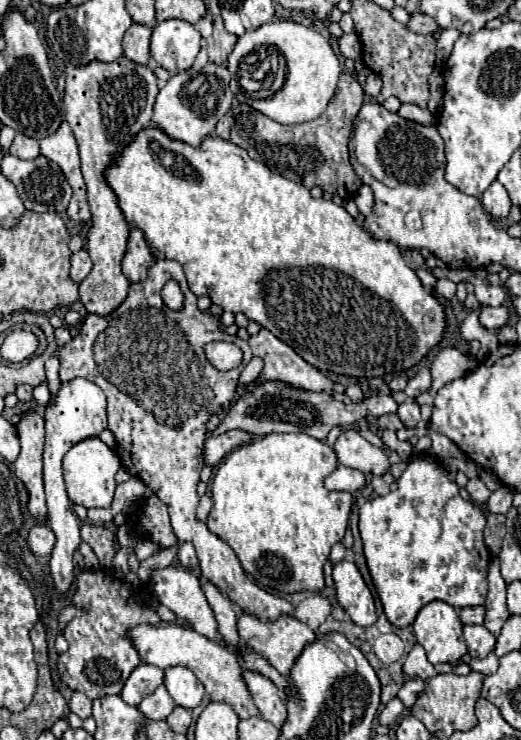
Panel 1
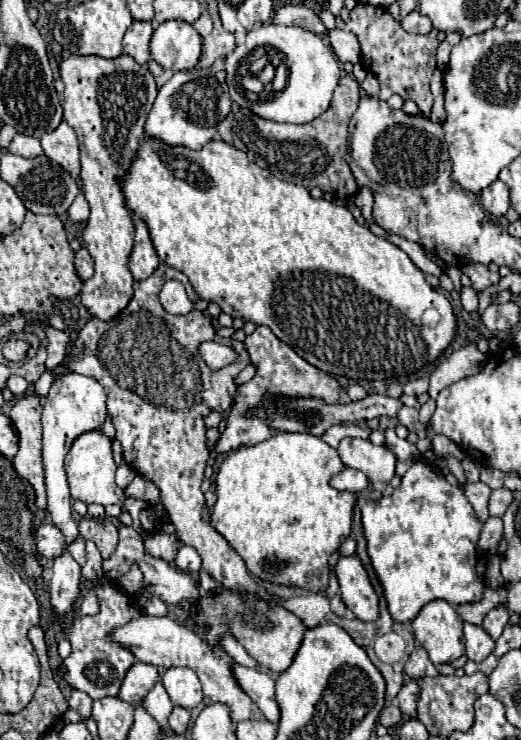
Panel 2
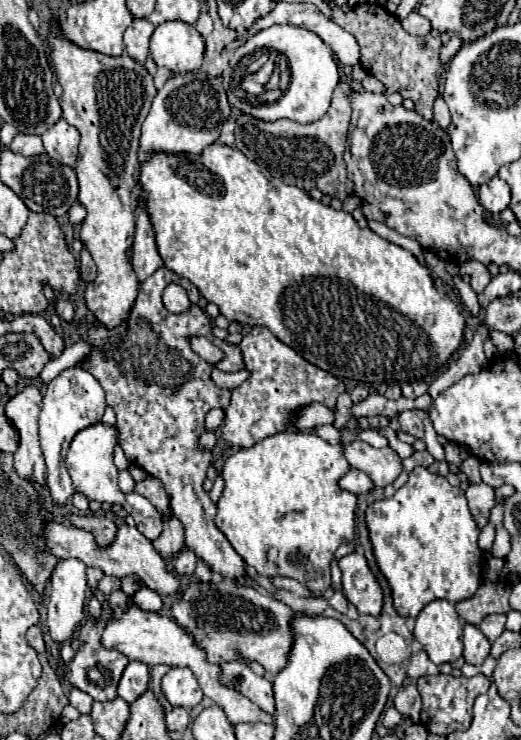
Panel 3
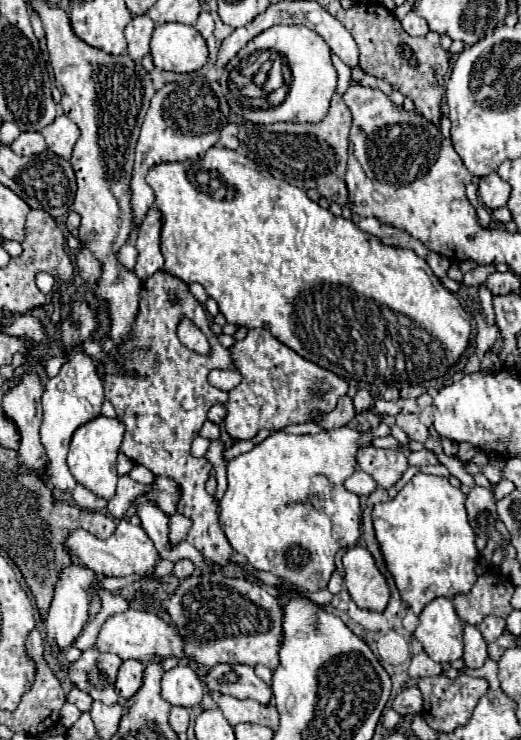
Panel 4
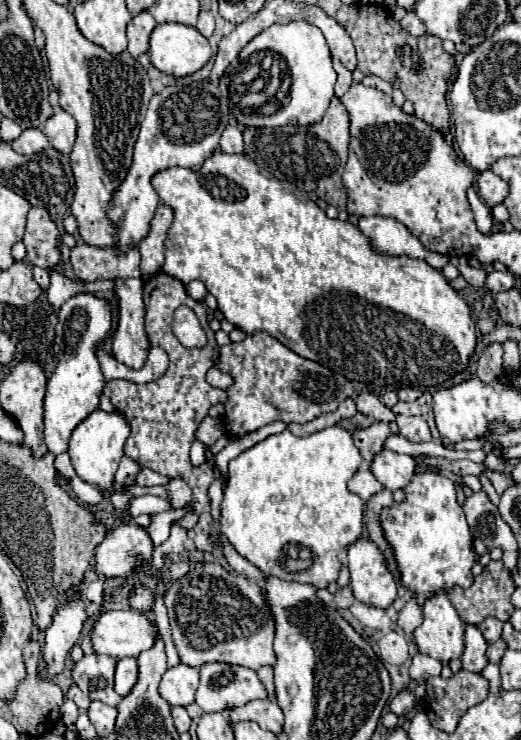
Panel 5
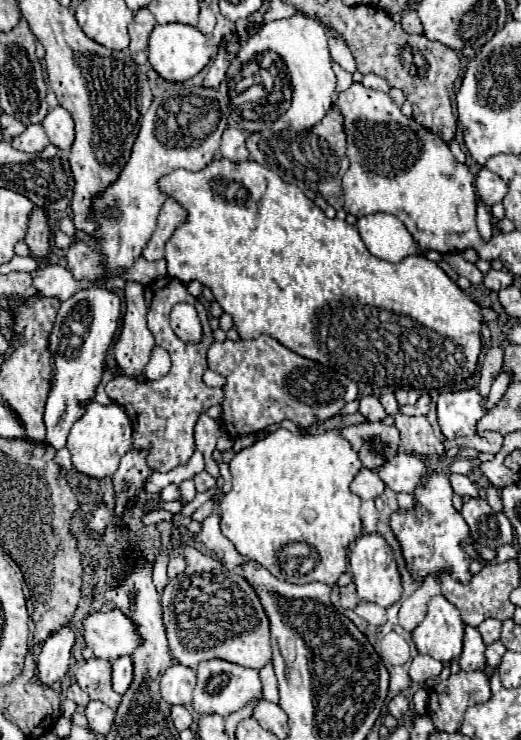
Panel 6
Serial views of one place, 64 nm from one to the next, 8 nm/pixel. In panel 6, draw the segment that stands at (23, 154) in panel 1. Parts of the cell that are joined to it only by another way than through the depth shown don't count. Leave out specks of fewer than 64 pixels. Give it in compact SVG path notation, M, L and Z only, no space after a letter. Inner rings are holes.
M30 124L20 136L16 136L12 140L12 144L16 150L24 150L24 152L34 154L34 152L42 152L50 144L50 140L40 124Z

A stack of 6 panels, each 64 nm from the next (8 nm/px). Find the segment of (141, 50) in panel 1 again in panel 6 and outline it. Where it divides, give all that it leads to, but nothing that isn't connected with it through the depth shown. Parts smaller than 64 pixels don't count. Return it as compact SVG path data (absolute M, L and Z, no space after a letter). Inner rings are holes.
M140 8L136 12L130 28L128 28L128 32L130 32L130 52L132 54L148 48L148 36L150 36L154 26L156 26L156 18L152 16L152 12L148 8Z

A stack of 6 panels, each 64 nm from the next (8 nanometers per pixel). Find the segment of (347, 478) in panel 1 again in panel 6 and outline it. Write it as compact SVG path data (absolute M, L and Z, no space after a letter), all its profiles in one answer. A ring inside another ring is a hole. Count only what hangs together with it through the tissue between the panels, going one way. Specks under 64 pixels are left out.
M362 468L358 472L358 476L354 478L350 490L360 496L362 500L374 500L384 492L384 482L380 480L380 476L368 468Z

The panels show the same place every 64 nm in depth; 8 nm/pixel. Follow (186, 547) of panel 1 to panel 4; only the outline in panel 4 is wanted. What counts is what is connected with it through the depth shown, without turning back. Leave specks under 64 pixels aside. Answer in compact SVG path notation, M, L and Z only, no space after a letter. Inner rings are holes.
M182 559L174 564L174 572L172 572L172 574L174 574L178 580L182 580L182 578L188 578L194 569L195 567L191 560Z

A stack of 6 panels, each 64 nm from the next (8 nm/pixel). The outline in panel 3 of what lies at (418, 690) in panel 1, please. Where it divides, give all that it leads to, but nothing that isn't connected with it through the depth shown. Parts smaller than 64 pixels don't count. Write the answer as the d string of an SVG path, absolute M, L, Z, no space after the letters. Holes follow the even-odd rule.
M408 684L404 686L396 698L394 698L394 708L398 712L404 712L402 716L406 718L412 718L414 722L420 720L420 708L422 708L422 702L420 702L420 692L416 690L416 684Z

